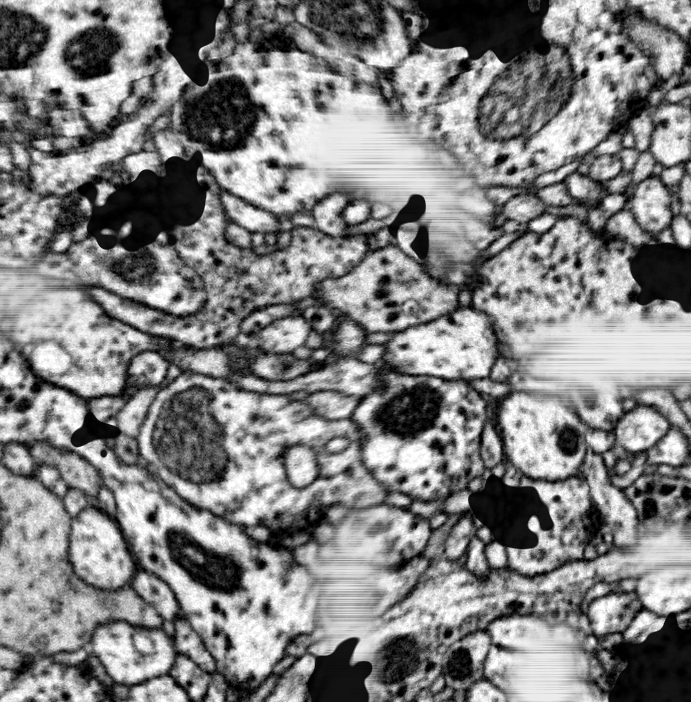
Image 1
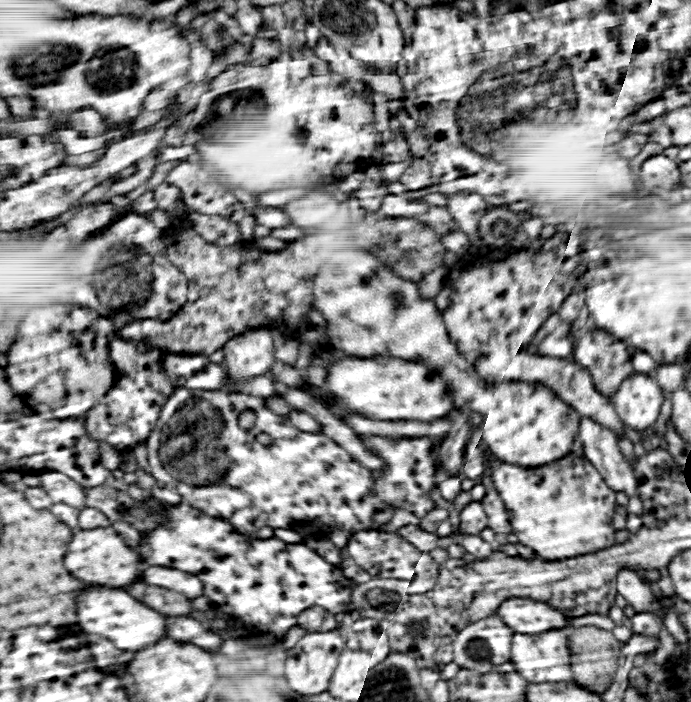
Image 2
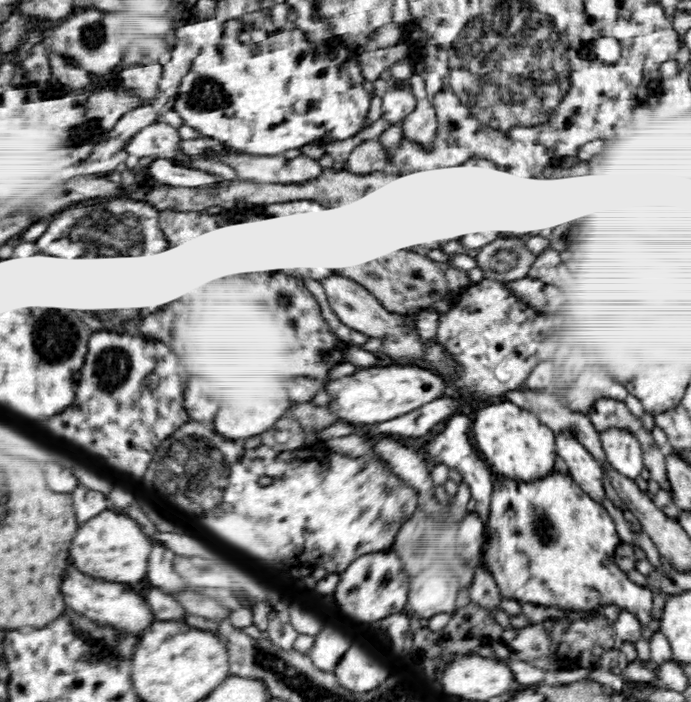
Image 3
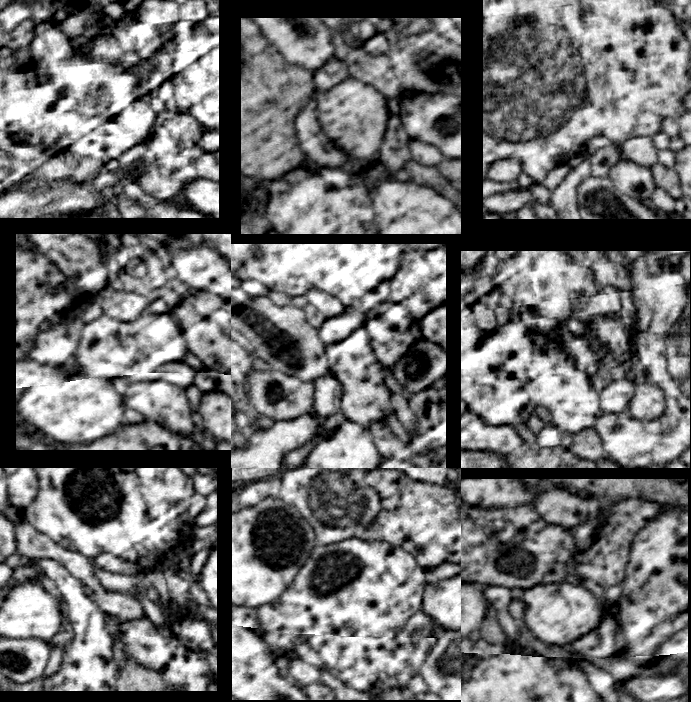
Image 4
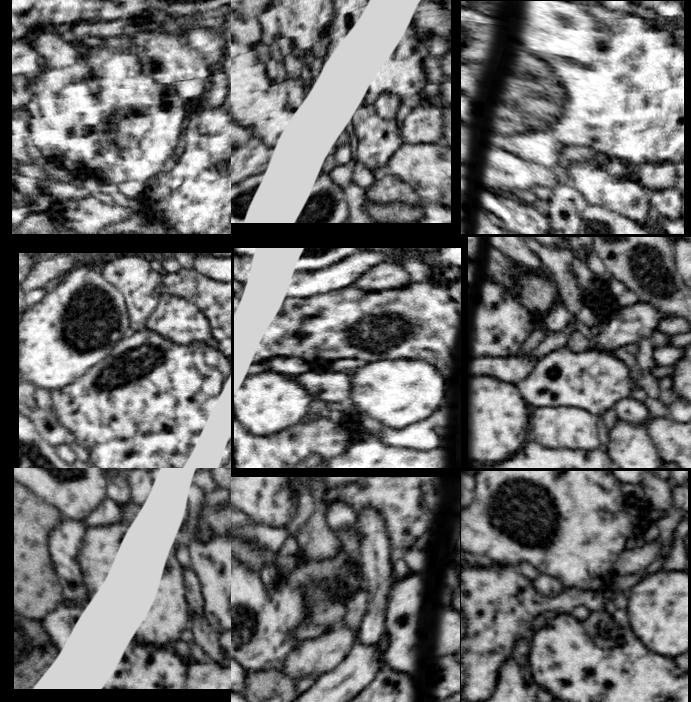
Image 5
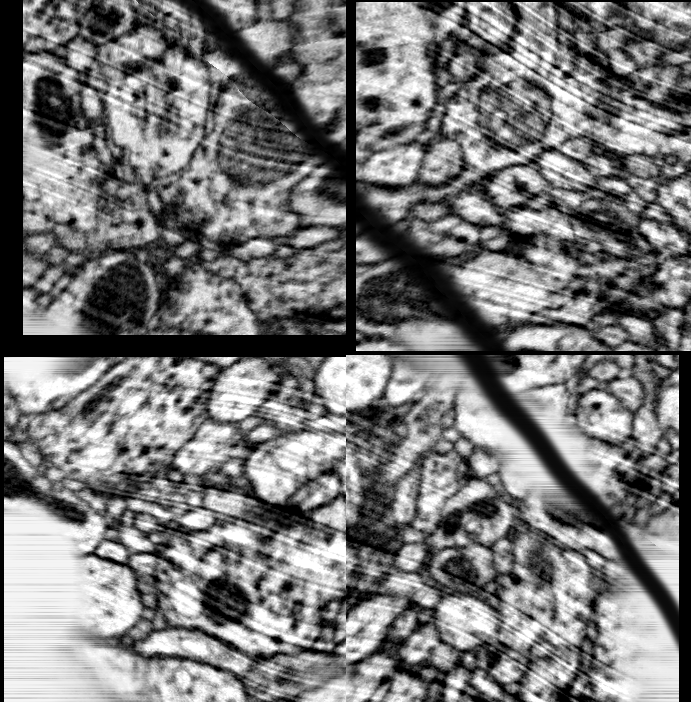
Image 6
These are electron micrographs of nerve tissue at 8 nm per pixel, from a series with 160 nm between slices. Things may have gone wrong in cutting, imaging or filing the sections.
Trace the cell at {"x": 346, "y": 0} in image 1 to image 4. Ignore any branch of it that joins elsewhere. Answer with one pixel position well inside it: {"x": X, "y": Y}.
{"x": 547, "y": 279}

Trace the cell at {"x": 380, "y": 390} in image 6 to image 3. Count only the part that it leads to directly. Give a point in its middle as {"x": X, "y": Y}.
{"x": 378, "y": 395}

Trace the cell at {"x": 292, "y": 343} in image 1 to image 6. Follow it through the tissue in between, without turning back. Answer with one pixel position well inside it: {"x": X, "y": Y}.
{"x": 242, "y": 387}

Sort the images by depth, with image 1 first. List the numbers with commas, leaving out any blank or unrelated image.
1, 2, 3, 4, 5, 6

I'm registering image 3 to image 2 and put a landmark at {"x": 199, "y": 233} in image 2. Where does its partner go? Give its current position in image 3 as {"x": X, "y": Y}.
{"x": 188, "y": 200}

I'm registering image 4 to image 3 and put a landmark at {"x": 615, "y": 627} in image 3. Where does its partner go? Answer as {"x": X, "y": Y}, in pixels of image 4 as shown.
{"x": 164, "y": 580}

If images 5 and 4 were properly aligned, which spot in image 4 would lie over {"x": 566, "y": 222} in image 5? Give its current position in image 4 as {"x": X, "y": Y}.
{"x": 569, "y": 196}

